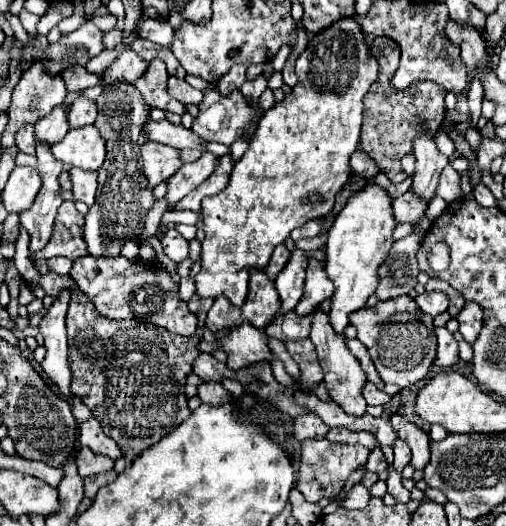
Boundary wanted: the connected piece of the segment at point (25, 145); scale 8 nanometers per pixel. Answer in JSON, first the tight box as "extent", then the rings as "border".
{"extent":[17,126,35,154],"border":[[[25,126],[17,134],[17,148],[23,154],[35,154],[35,134],[33,134],[33,130],[35,130],[33,126]]]}

